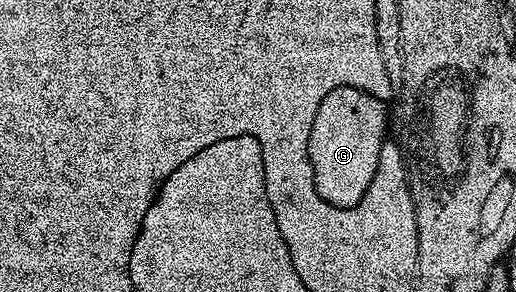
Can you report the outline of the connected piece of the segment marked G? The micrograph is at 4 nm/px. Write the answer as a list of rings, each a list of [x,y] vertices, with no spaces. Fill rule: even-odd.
[[[340,86],[332,89],[318,105],[314,122],[310,129],[310,153],[316,169],[318,189],[326,199],[338,205],[350,206],[354,201],[361,201],[366,187],[373,180],[381,159],[381,149],[386,146],[386,135],[389,124],[384,117],[389,108],[381,99],[372,94],[362,93],[350,86]],[[366,101],[374,103],[372,111],[366,117]]]

